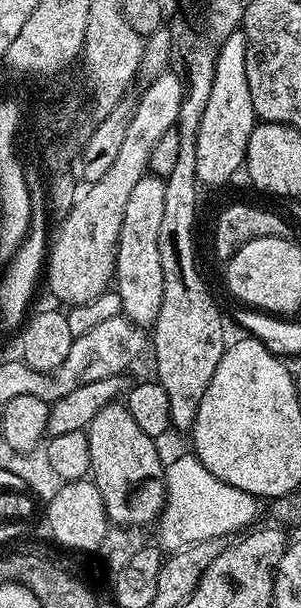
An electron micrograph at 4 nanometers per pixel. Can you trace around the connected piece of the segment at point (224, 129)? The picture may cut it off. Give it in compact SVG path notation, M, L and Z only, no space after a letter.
M240 29L234 30L218 46L216 77L212 77L212 93L208 93L208 105L204 105L204 117L200 117L200 129L196 137L196 173L203 188L224 186L246 162L248 137L256 126L256 116L252 93L248 93L245 52L246 38Z

